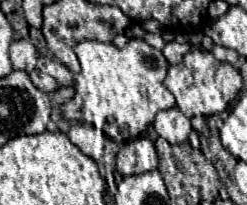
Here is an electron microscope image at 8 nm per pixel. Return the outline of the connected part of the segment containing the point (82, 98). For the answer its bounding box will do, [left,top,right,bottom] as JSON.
[60,38,176,142]

